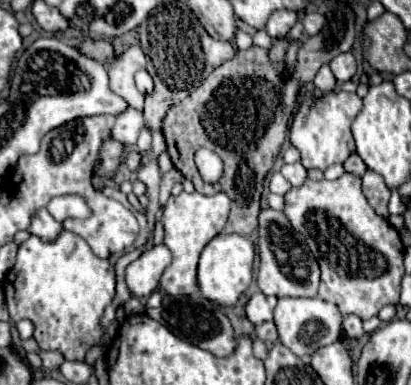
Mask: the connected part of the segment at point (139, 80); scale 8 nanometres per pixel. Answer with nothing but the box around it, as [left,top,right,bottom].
[136,69,152,95]

